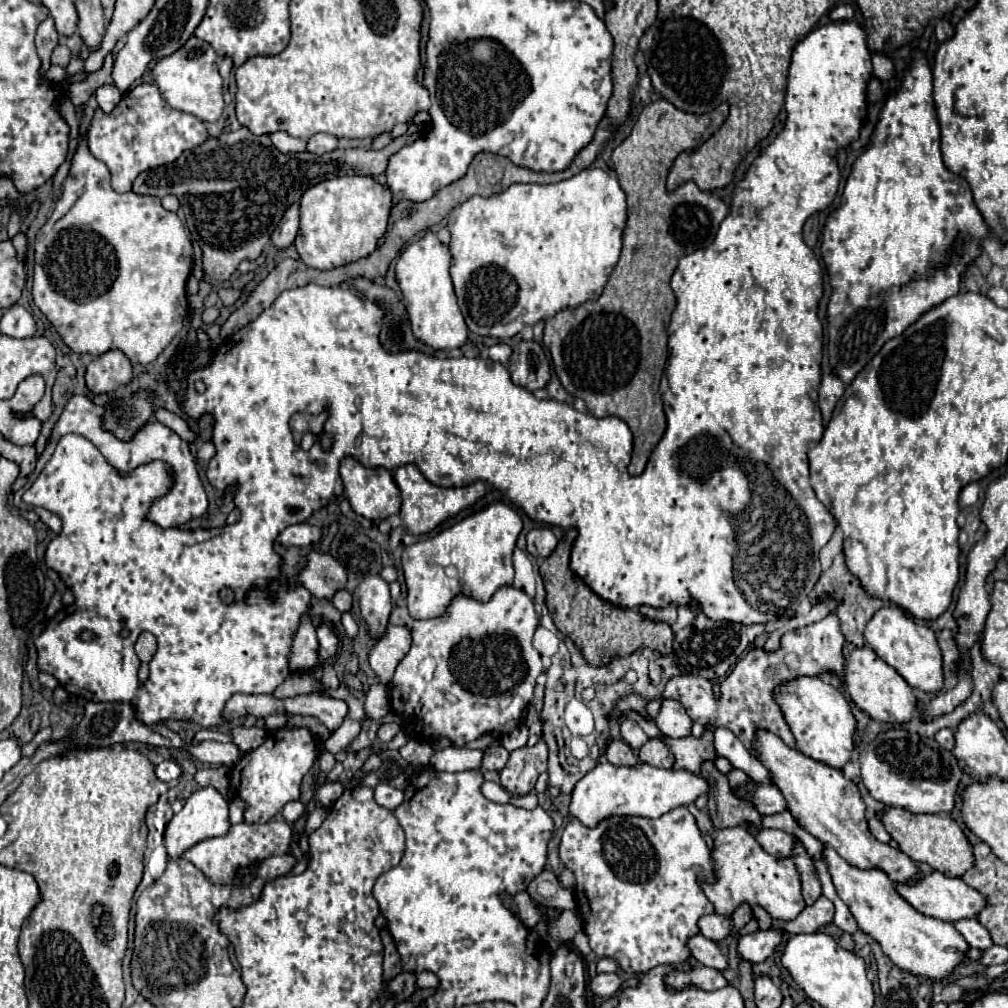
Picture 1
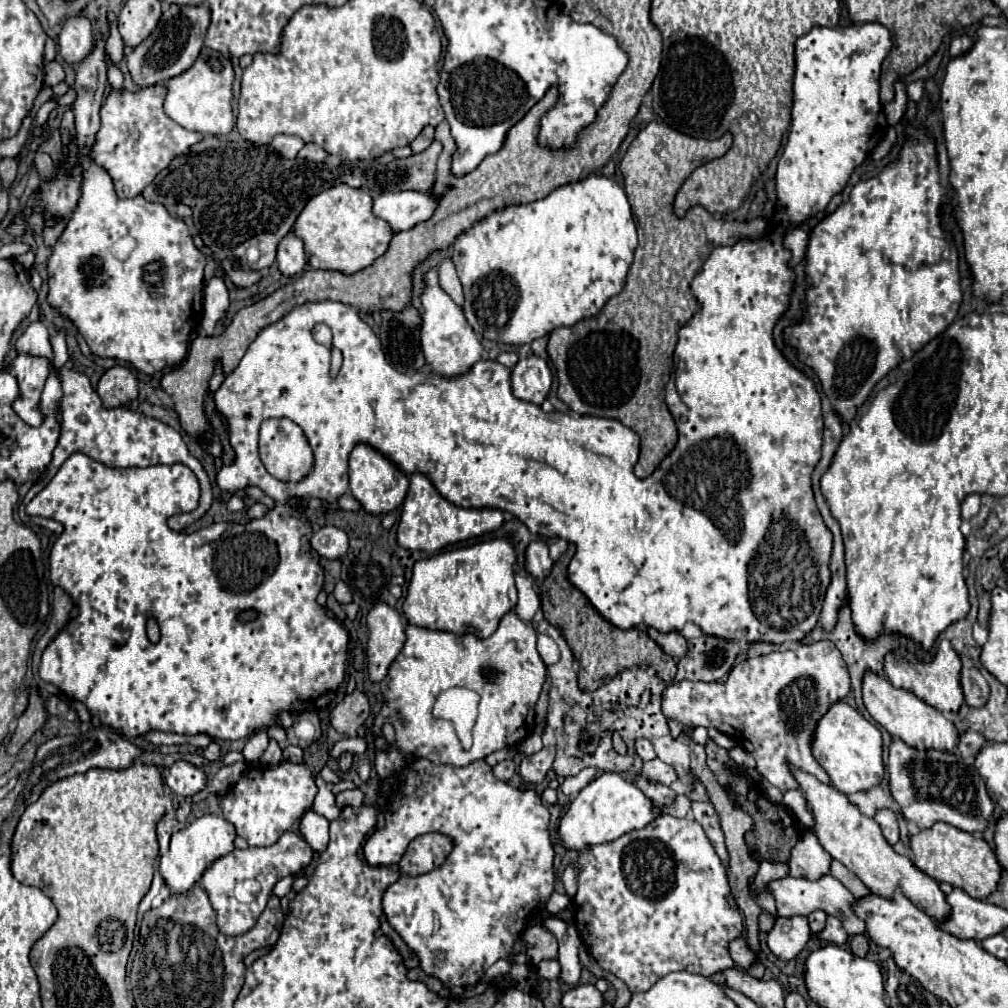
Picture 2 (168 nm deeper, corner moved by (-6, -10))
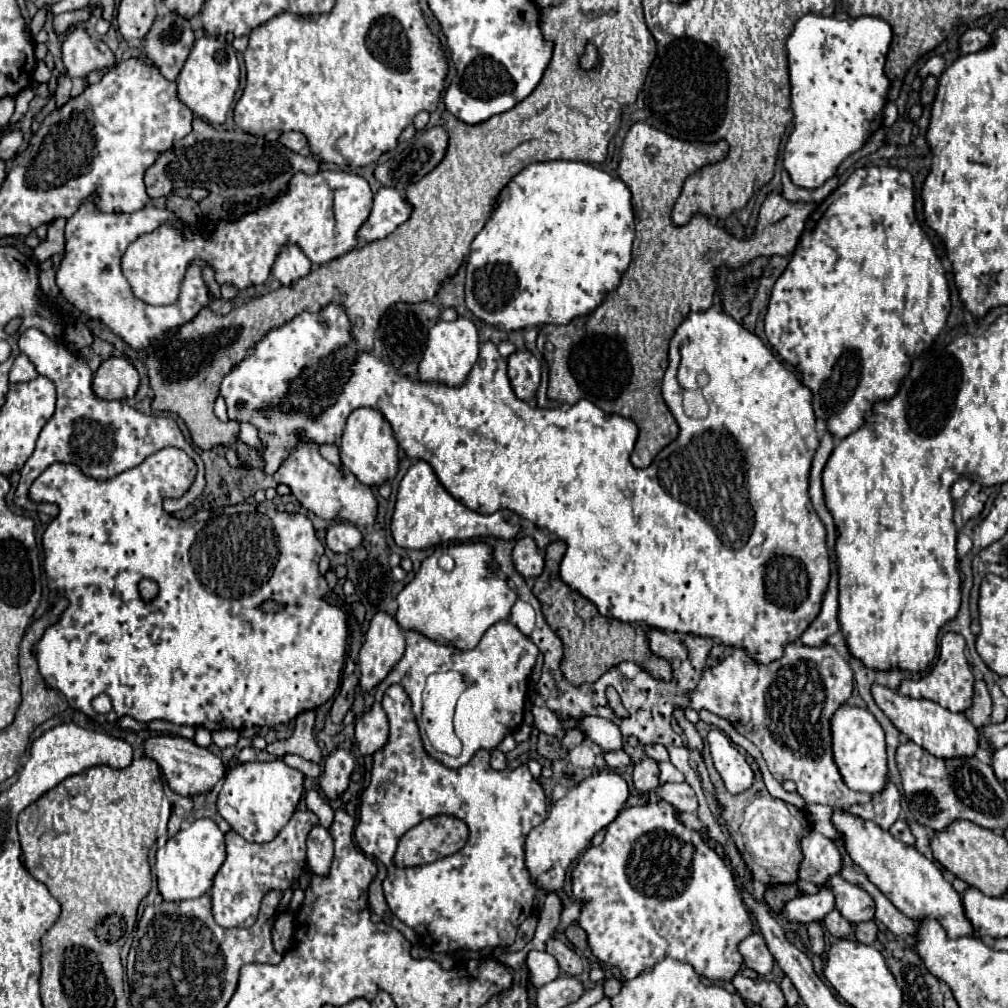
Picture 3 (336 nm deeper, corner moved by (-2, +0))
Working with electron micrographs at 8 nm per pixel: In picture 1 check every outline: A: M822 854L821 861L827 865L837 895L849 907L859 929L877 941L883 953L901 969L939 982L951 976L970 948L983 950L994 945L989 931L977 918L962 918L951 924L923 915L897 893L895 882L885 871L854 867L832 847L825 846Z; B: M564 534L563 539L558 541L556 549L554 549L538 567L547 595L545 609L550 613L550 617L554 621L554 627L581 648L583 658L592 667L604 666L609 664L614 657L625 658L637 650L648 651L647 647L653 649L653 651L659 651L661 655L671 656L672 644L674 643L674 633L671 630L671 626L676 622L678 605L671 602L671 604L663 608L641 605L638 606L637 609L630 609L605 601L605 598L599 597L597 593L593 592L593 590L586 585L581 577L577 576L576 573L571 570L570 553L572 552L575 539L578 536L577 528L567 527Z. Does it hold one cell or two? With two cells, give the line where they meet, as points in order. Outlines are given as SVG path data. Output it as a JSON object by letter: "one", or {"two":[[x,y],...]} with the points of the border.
{"A":{"two":[[952,923],[952,927],[970,947]]},"B":{"two":[[636,609],[644,616],[653,620],[664,621],[670,626]]}}

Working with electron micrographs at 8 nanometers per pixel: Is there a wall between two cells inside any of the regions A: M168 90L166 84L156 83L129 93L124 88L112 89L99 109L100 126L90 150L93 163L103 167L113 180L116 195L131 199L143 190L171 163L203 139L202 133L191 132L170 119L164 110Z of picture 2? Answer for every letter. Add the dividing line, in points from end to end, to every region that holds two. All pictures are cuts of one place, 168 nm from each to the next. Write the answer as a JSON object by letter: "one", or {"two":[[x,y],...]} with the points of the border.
{"A":"one"}

